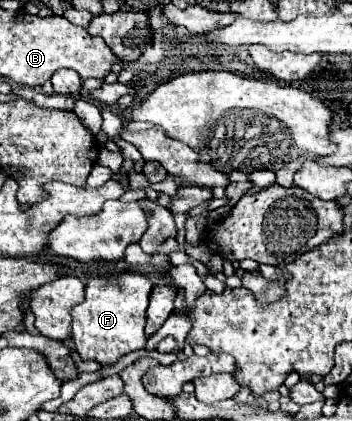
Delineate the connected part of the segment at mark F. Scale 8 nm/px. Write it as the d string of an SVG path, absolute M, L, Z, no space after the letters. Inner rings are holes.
M134 272L112 278L92 278L86 284L86 298L72 308L72 340L82 360L94 360L100 366L112 366L132 350L146 346L146 308L152 282Z

